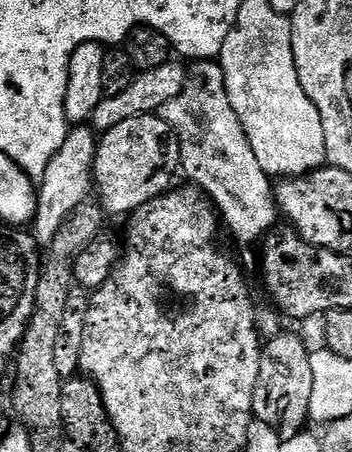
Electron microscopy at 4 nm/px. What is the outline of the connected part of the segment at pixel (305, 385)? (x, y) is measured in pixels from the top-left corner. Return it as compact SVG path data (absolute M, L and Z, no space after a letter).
M277 335L273 340L266 342L261 348L261 369L259 381L255 389L253 410L256 418L265 425L278 425L282 423L290 427L290 432L297 433L302 430L304 423L310 422L309 410L311 409L311 361L309 360L310 348L305 348L305 343L297 335Z

